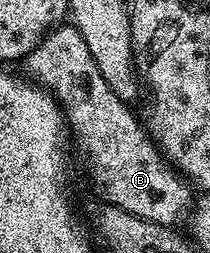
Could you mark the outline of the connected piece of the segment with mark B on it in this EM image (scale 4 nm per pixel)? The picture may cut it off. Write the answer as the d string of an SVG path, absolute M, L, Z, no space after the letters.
M70 22L60 23L44 36L42 42L25 57L26 75L40 88L51 93L59 102L65 117L66 127L73 137L73 144L79 147L81 155L87 159L87 172L93 183L99 187L104 201L137 218L145 218L149 222L157 222L166 228L175 228L186 221L193 207L192 185L187 177L177 171L171 161L159 151L158 144L151 138L151 133L130 112L128 101L123 100L101 78L101 70L97 70L97 62L93 62L93 54L89 54L89 46L85 46L85 38Z

